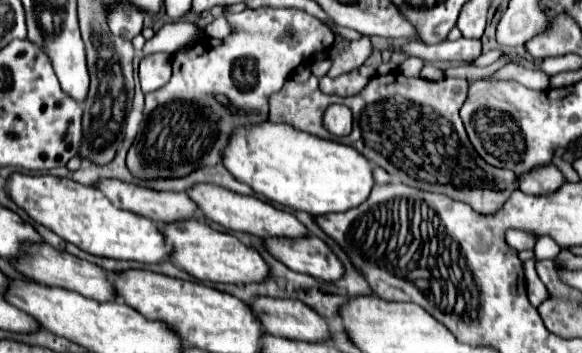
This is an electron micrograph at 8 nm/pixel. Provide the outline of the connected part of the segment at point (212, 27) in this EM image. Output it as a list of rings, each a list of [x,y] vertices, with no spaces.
[[[220,17],[220,19],[214,19],[210,25],[206,25],[204,31],[206,31],[208,37],[222,39],[222,37],[226,37],[226,35],[232,35],[232,33],[234,33],[234,27],[232,27],[224,17]]]

